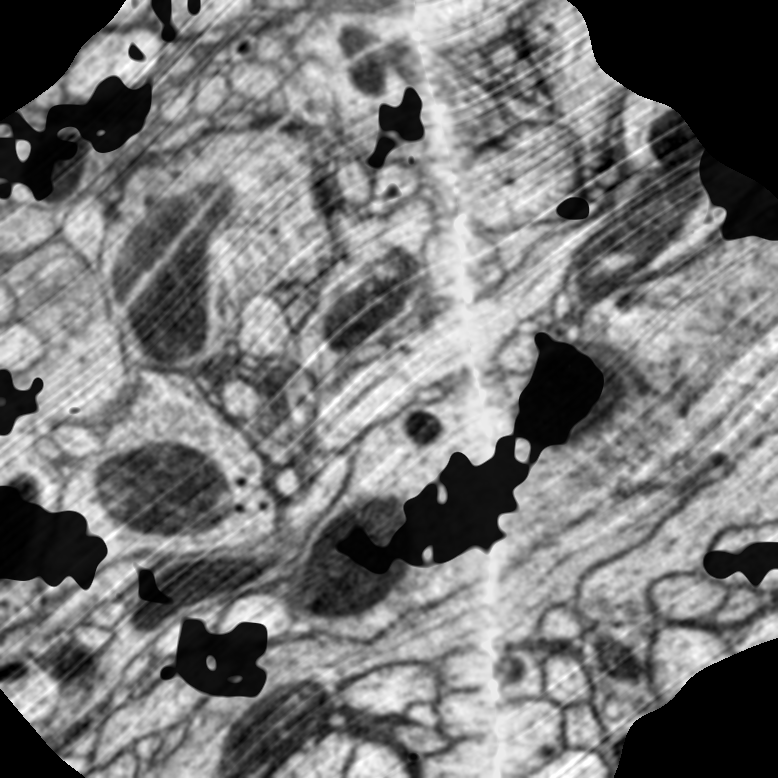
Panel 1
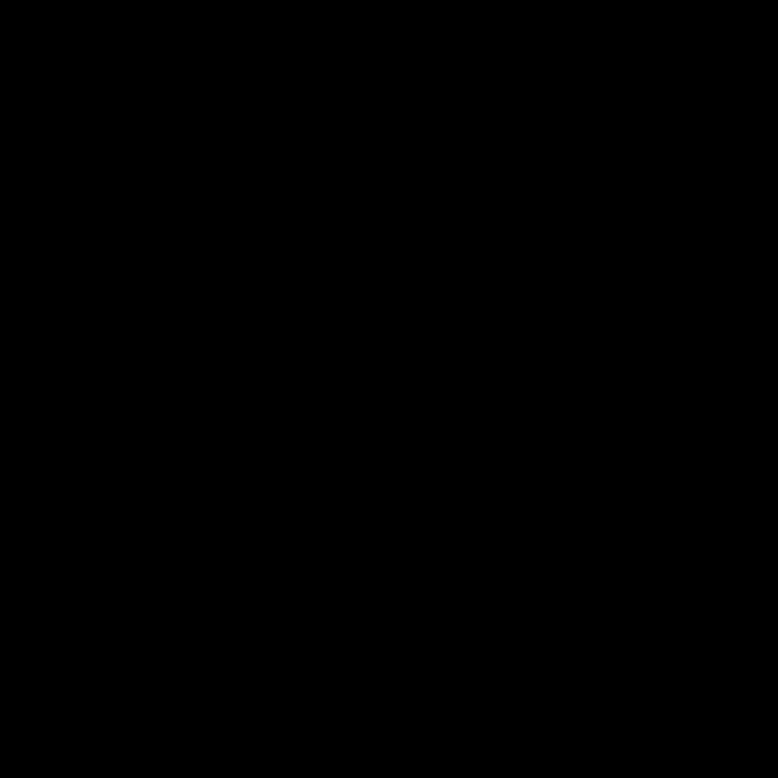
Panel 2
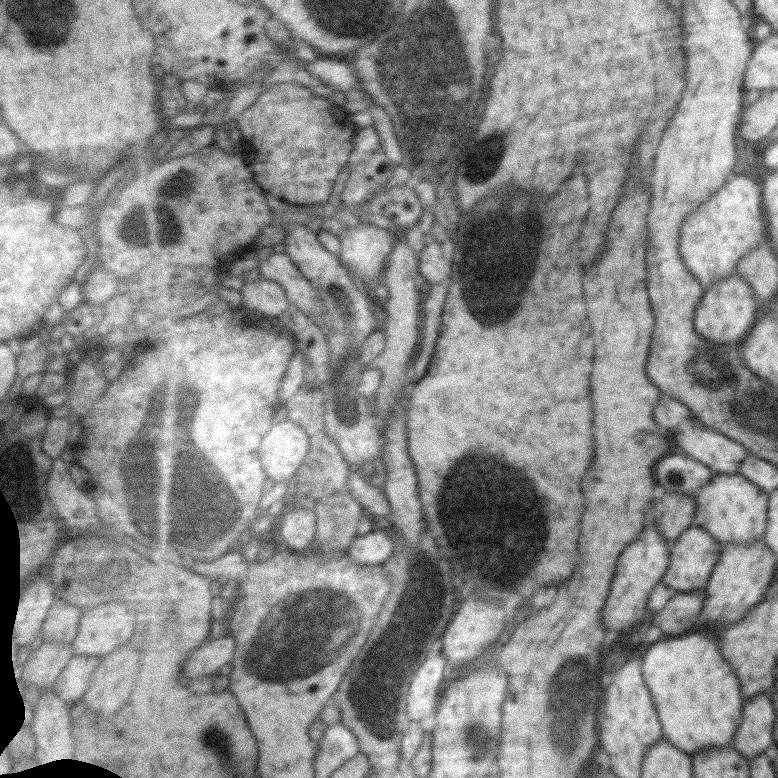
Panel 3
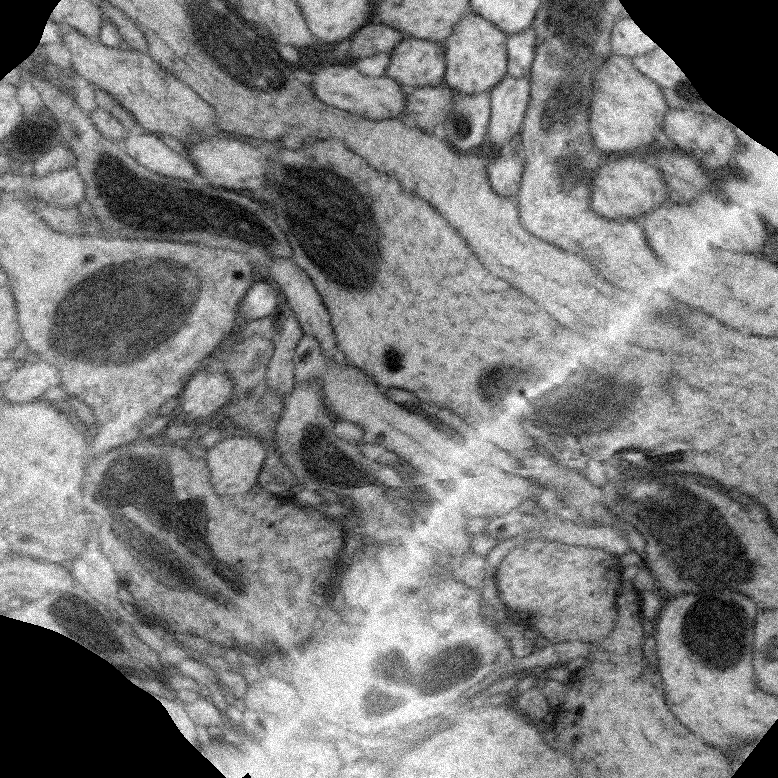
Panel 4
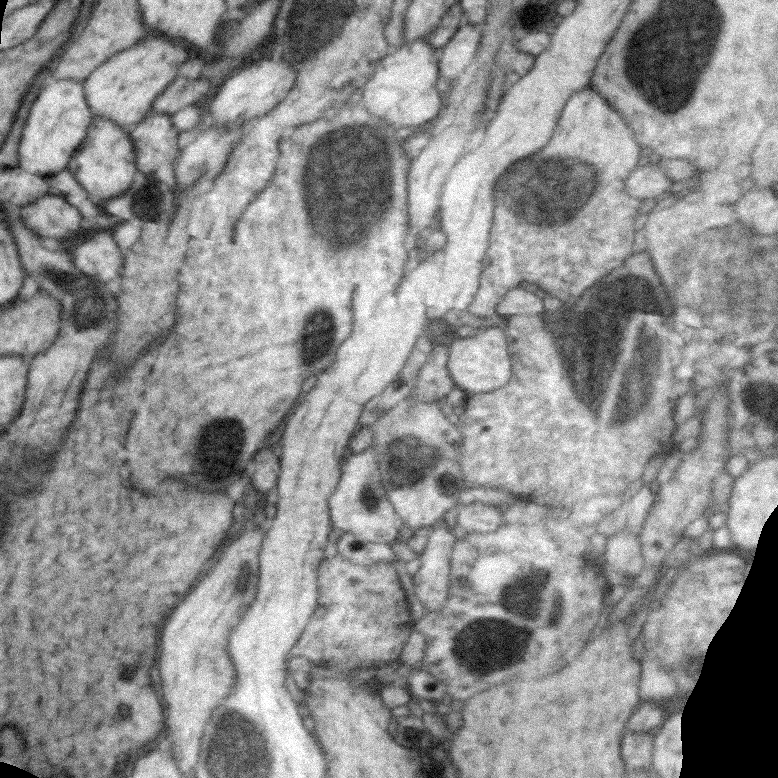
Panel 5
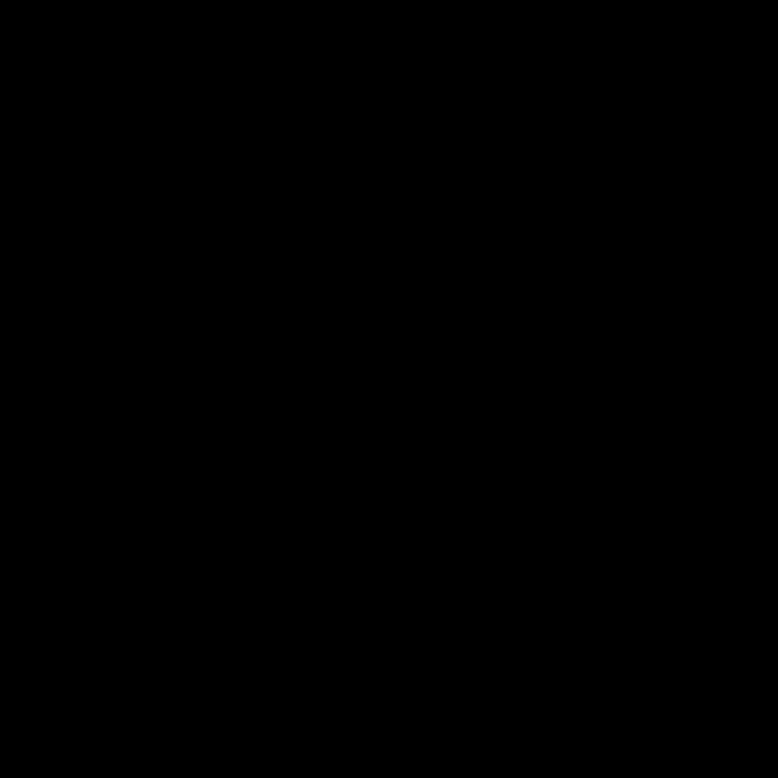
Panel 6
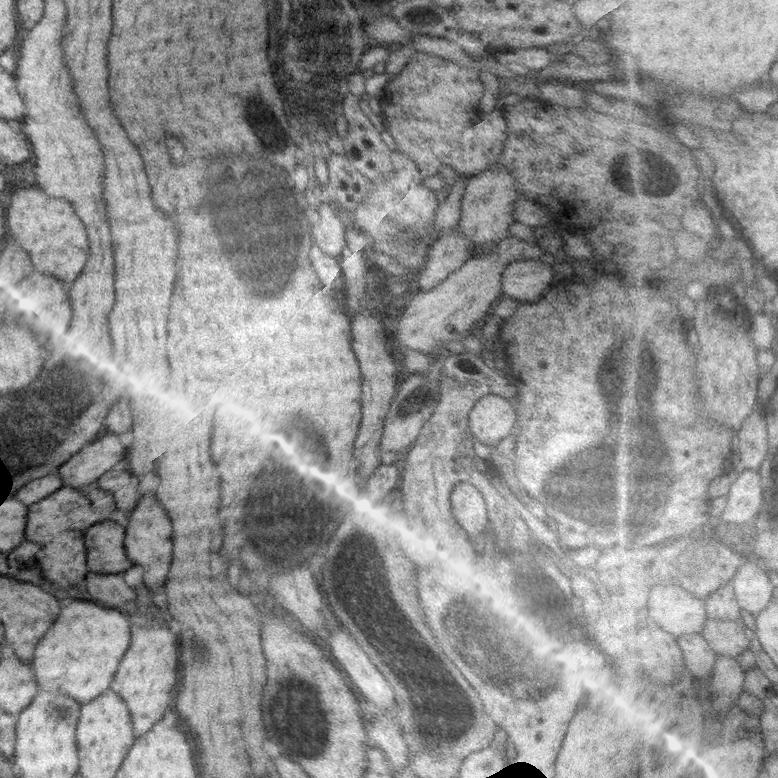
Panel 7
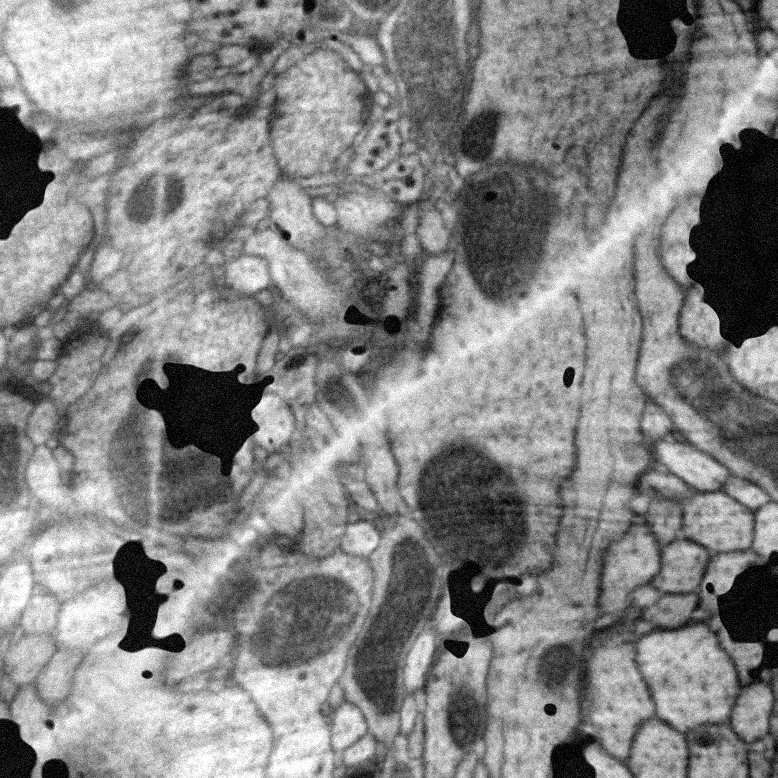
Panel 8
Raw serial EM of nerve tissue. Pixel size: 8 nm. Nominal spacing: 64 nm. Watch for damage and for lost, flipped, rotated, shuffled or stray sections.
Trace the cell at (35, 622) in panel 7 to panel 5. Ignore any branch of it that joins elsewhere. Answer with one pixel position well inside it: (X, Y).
(116, 23)

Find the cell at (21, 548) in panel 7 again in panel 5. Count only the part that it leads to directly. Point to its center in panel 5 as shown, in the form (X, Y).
(125, 88)

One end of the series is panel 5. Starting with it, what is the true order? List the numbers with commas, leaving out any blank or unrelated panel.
5, 1, 4, 3, 8, 7

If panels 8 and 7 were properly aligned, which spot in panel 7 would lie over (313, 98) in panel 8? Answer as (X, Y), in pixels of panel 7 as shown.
(438, 104)

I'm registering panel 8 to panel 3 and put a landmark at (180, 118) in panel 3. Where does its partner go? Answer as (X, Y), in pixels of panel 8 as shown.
(214, 83)

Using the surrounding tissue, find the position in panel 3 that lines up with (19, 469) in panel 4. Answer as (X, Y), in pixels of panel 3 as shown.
(145, 614)

